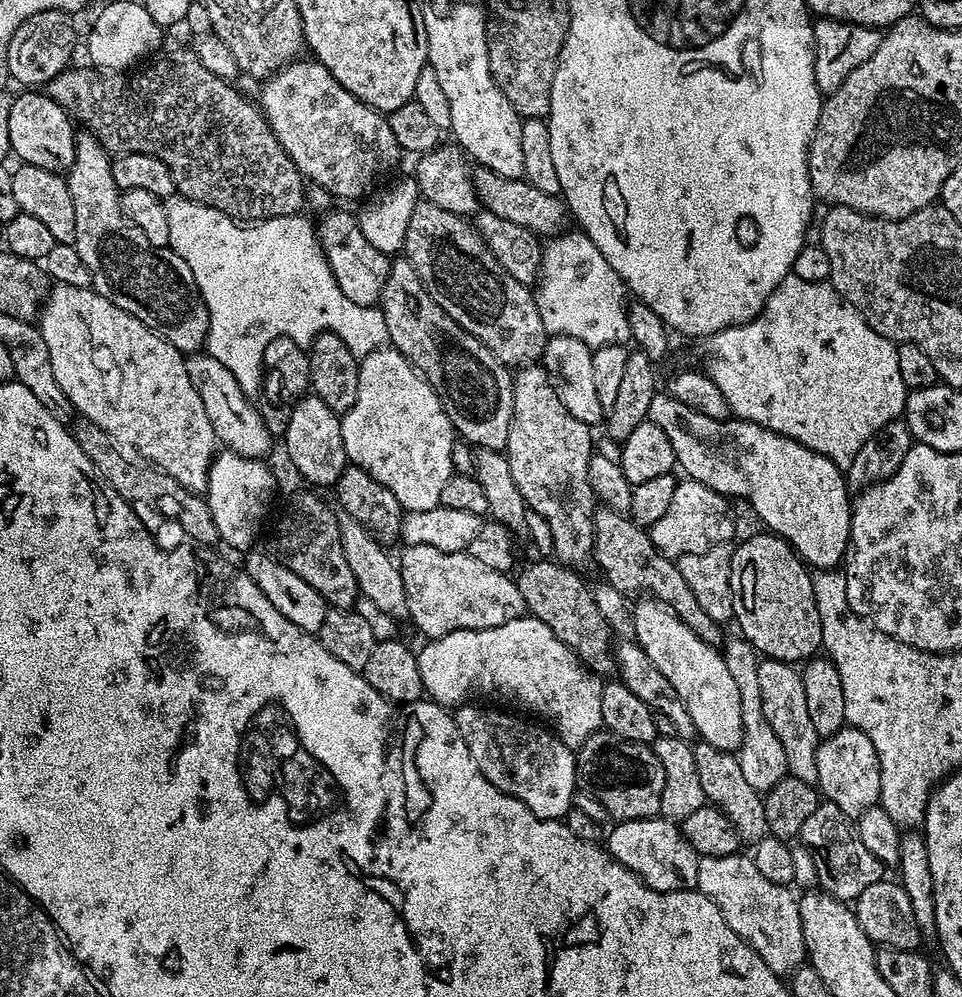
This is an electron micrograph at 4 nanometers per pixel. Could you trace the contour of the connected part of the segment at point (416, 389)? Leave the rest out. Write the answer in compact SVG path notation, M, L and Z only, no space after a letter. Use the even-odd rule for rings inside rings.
M385 346L360 360L358 398L354 398L354 406L340 416L340 425L349 465L366 470L368 476L382 482L382 486L398 498L405 513L434 510L440 506L442 489L454 474L451 464L454 429L436 391L401 352Z

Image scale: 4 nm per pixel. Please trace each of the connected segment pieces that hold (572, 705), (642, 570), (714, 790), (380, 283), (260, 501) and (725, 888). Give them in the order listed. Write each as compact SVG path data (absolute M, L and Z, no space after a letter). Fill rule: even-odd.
M525 614L514 622L506 622L502 626L494 626L486 630L458 630L445 636L438 636L424 642L420 650L415 653L418 674L422 674L425 693L437 705L449 710L457 706L467 705L475 696L489 696L489 701L505 700L508 704L517 704L525 708L533 717L539 718L566 747L578 750L595 732L601 731L602 692L604 684L601 677L591 673L584 667L566 646L538 617Z
M603 506L597 507L592 522L593 561L602 568L605 581L627 596L633 596L636 592L646 592L645 595L669 607L704 642L716 646L723 641L721 625L710 618L710 614L695 601L694 594L684 581L675 561L657 550L651 533L645 527L637 525L625 513L612 511Z
M700 742L693 747L694 762L697 763L698 779L705 790L707 803L714 808L720 808L730 822L734 822L734 830L738 830L741 841L755 842L769 835L766 813L764 811L764 796L754 790L746 782L742 774L739 759L733 753L722 750L718 746Z
M328 210L315 225L316 238L320 242L320 249L324 252L326 262L338 282L338 290L350 298L350 302L358 302L358 306L377 307L380 295L386 286L386 278L390 274L392 260L389 253L375 248L362 234L359 219L348 212Z
M224 450L217 453L208 471L206 499L217 537L238 552L249 551L255 545L274 490L274 478L265 466L261 460Z
M751 855L701 856L698 862L696 888L726 918L726 926L734 930L781 978L791 977L805 963L804 935L797 893L791 887L769 882L754 866Z

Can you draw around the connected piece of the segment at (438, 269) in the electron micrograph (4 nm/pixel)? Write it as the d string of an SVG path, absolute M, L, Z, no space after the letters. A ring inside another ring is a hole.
M414 203L414 214L410 214L410 226L406 226L406 242L402 249L403 259L414 266L422 286L454 318L454 322L461 324L494 358L498 358L505 366L523 366L537 363L544 355L546 333L542 326L542 318L538 315L538 306L533 289L529 285L518 282L507 272L490 254L486 242L482 242L479 232L465 217L442 210L439 206L430 203Z

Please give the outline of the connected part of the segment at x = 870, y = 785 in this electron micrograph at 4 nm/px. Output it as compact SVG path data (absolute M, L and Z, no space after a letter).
M845 726L833 736L825 736L818 746L818 778L815 787L827 803L838 806L842 814L857 818L864 811L879 805L882 790L882 774L874 742L862 734L862 730Z

